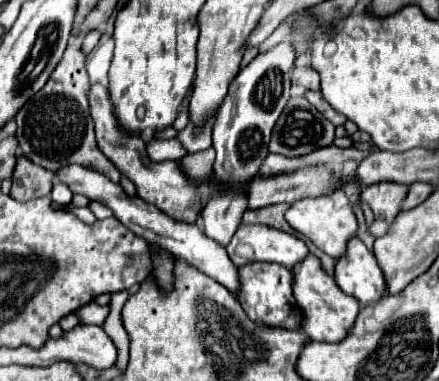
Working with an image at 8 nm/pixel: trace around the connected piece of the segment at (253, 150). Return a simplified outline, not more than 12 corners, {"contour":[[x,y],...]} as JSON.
{"contour":[[294,49],[260,53],[214,115],[218,193],[202,231],[226,247],[290,97]]}

